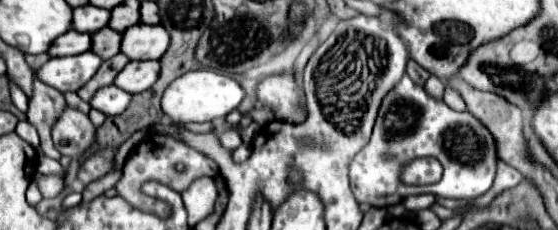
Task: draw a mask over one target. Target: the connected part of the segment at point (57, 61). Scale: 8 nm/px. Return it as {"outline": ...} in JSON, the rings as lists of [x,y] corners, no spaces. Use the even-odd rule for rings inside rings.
{"outline":[[[93,51],[73,57],[51,57],[37,71],[37,77],[55,89],[61,89],[61,93],[75,93],[97,73],[101,63],[103,59],[97,57],[97,53]]]}

